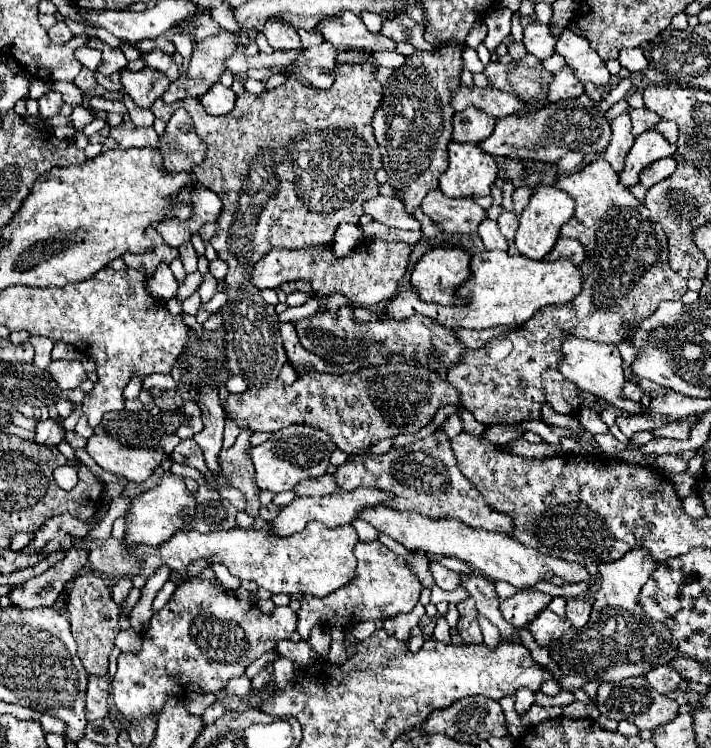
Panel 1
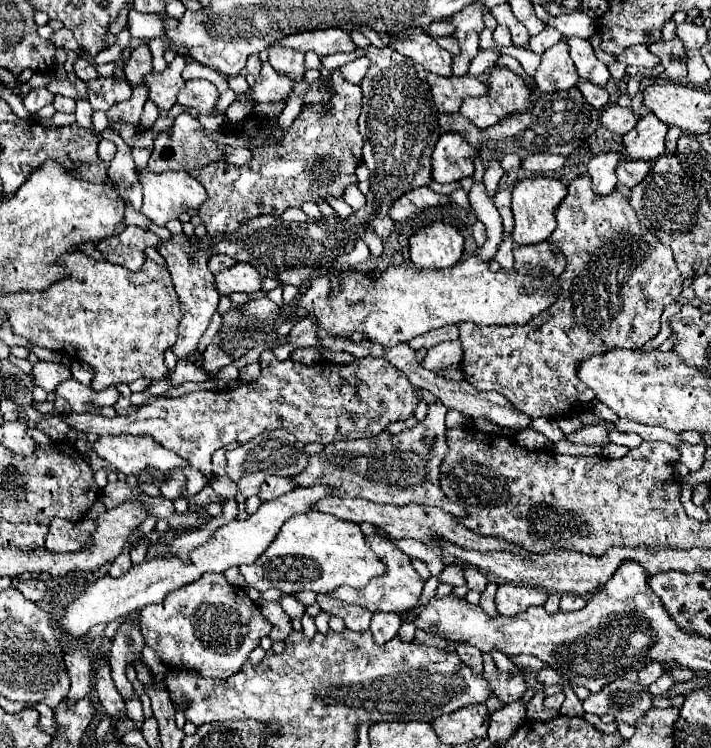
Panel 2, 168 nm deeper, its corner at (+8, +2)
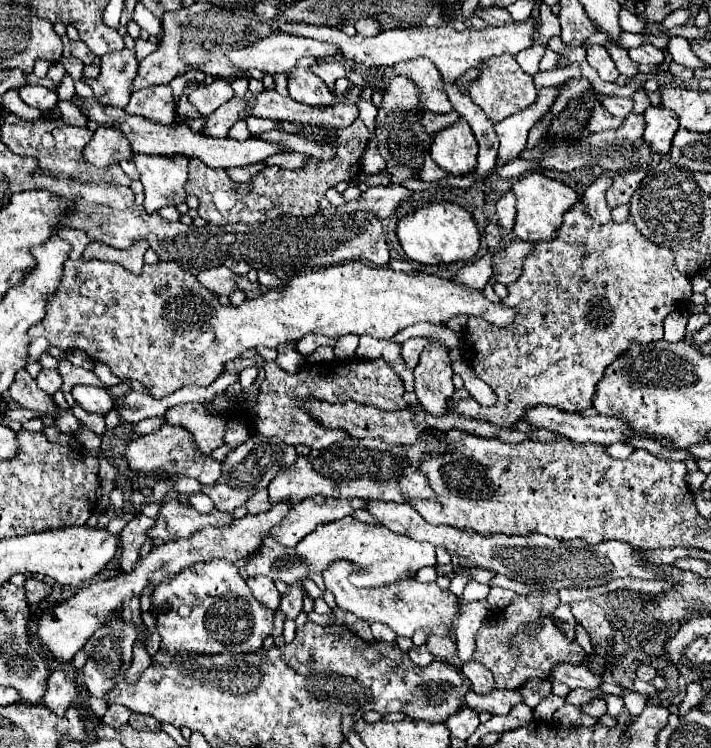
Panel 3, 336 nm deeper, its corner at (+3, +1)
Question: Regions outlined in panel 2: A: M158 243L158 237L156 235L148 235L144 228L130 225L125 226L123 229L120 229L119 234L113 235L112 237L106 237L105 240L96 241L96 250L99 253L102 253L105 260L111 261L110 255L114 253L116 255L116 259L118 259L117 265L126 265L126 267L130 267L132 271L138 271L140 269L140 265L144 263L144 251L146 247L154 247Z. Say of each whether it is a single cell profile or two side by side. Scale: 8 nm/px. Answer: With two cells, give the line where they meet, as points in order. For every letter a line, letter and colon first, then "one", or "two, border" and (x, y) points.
A: one

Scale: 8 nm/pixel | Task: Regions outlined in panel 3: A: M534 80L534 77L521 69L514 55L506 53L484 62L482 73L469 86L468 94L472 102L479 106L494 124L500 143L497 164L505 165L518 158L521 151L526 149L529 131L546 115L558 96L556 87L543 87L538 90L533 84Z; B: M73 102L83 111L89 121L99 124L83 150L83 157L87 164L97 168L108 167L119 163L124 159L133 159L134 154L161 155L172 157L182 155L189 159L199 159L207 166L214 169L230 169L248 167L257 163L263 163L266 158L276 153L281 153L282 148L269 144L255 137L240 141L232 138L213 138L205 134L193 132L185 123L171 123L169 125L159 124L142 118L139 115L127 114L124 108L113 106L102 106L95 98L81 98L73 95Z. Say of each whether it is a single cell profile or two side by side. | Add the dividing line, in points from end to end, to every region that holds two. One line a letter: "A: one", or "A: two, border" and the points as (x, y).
A: two, border (538, 90), (537, 97), (532, 104), (494, 124)
B: two, border (99, 125), (117, 125), (130, 142), (134, 153)

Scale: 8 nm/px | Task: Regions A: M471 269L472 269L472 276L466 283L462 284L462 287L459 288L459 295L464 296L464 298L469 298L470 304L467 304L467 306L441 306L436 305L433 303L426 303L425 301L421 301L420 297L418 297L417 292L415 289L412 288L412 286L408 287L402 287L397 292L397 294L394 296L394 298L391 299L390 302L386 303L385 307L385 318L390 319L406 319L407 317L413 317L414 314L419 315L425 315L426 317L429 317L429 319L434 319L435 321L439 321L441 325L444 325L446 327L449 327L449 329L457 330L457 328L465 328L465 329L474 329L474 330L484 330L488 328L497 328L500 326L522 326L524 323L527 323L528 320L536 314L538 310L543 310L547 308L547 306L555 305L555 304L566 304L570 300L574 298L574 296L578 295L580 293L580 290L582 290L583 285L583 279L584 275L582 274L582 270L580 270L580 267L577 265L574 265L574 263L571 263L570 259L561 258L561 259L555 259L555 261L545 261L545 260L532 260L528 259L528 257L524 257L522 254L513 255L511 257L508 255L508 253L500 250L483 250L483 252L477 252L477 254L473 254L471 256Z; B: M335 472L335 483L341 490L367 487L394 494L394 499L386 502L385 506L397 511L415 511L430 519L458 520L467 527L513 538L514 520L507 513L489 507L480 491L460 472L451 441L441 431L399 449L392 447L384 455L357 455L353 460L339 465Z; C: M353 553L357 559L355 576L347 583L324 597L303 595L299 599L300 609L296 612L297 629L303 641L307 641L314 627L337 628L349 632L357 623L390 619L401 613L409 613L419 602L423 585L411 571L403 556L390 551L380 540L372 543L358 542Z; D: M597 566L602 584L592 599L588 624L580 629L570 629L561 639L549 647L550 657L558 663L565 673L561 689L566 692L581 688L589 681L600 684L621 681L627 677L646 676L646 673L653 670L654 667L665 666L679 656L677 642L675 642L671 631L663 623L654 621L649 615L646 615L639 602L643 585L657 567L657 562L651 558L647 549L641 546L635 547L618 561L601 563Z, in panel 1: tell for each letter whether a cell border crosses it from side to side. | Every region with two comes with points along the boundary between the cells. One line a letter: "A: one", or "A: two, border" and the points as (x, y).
A: one
B: one
C: one
D: one

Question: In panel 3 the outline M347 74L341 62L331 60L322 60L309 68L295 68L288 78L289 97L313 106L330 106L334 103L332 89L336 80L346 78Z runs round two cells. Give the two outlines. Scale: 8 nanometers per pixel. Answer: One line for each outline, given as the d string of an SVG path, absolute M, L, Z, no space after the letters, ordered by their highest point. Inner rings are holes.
M322 60L310 68L313 73L327 83L330 89L334 88L336 80L346 78L348 74L347 68L341 62L332 62L331 60Z
M295 68L288 78L289 97L296 102L313 106L330 106L334 103L332 89L312 72L311 68Z

